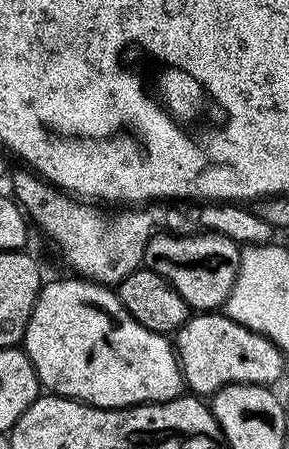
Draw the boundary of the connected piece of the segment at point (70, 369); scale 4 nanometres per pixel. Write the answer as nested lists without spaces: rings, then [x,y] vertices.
[[[69,279],[54,280],[51,284],[50,281],[43,283],[41,290],[38,291],[34,308],[30,311],[30,318],[26,322],[24,351],[36,370],[39,385],[47,393],[55,396],[69,396],[71,400],[81,400],[84,404],[94,404],[97,408],[131,408],[134,404],[159,404],[183,395],[182,368],[178,365],[178,353],[173,343],[167,337],[156,334],[152,330],[144,330],[144,326],[140,326],[140,322],[136,322],[132,318],[132,314],[128,314],[128,310],[124,310],[117,291],[111,290],[105,284],[94,284],[90,280]]]

